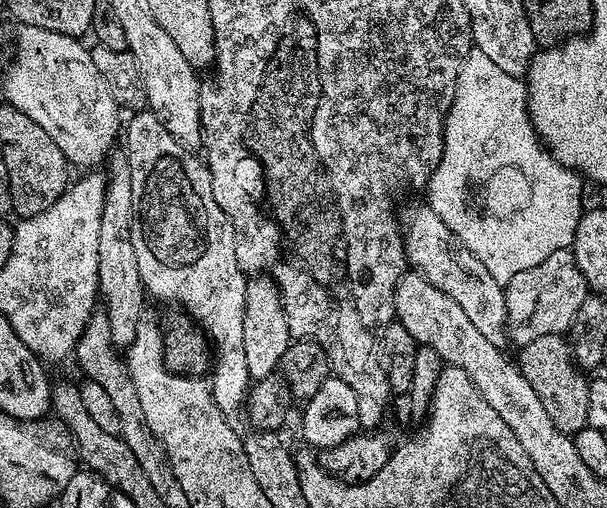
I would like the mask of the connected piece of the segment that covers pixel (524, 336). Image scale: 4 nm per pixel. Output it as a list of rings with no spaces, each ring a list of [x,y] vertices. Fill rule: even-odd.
[[[564,248],[550,254],[538,266],[516,274],[504,288],[504,314],[510,340],[517,346],[526,345],[544,334],[564,334],[578,314],[582,302],[590,294],[576,256]]]

